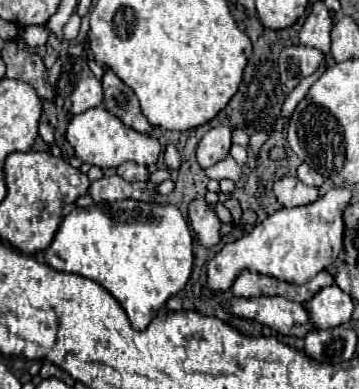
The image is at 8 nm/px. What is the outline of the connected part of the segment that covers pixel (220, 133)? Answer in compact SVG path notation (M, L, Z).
M216 126L204 134L196 148L196 160L202 168L210 168L224 156L228 156L230 150L230 128L228 126Z

